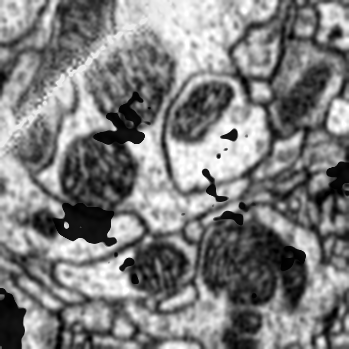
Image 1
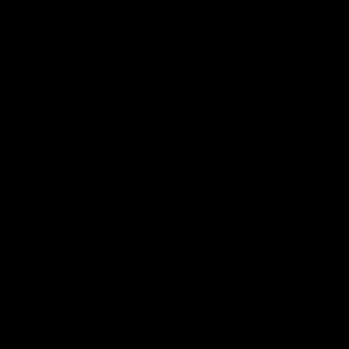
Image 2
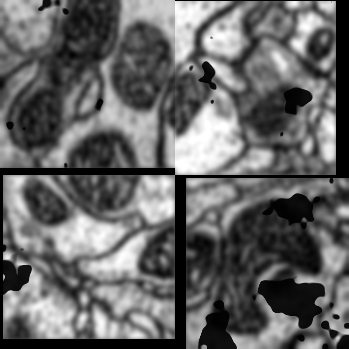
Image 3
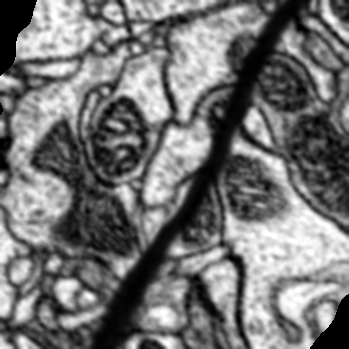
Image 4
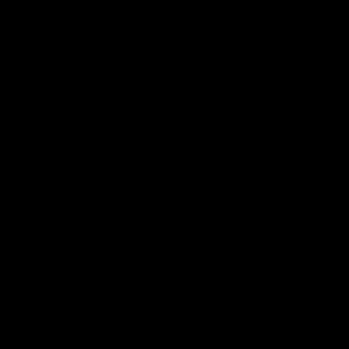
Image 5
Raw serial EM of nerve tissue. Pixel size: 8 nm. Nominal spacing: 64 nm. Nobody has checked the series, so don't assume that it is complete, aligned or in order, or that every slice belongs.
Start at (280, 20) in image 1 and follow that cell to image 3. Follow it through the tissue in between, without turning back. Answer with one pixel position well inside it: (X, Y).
(226, 38)

